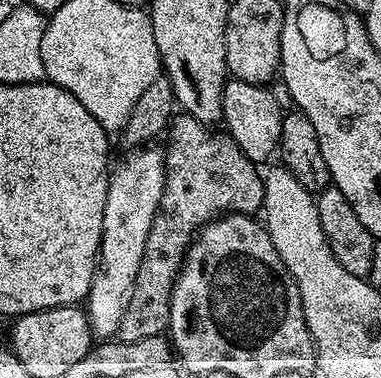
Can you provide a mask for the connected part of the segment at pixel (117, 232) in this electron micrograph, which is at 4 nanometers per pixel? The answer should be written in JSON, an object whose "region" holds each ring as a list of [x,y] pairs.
{"region":[[[140,146],[128,151],[128,156],[109,172],[99,258],[85,301],[91,335],[100,341],[110,340],[118,333],[125,306],[129,304],[133,292],[133,282],[137,282],[137,270],[141,270],[145,242],[161,202],[167,165],[164,149],[155,147],[159,146]]]}

